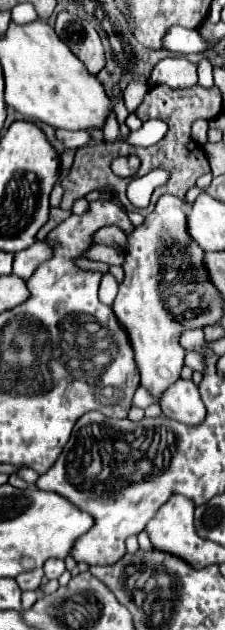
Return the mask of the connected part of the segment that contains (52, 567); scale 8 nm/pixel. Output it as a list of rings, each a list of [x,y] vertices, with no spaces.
[[[51,557],[51,559],[45,561],[43,571],[45,571],[45,577],[47,577],[47,579],[57,579],[57,577],[65,571],[65,563],[63,563],[63,559]]]

